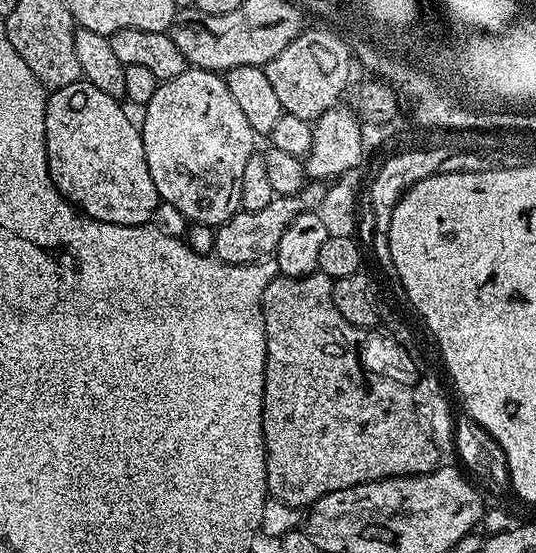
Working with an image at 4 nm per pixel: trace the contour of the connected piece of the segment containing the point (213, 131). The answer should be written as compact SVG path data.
M187 67L183 71L183 75L175 75L175 79L162 81L158 84L155 95L151 95L149 102L144 105L143 113L145 113L145 118L139 121L141 138L143 139L143 155L147 155L147 171L151 171L151 179L157 188L158 198L164 204L166 201L171 208L178 209L189 223L216 227L235 216L241 209L241 192L239 191L239 187L243 184L243 170L247 168L247 159L251 159L251 155L255 151L255 145L253 145L255 134L251 123L247 123L243 111L239 111L239 106L236 105L234 97L231 96L231 91L227 91L227 83L224 76L218 75L216 72L208 69Z

